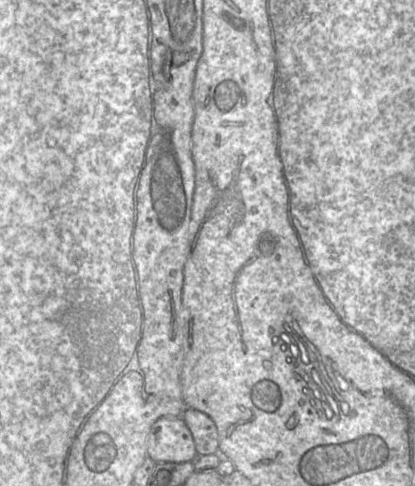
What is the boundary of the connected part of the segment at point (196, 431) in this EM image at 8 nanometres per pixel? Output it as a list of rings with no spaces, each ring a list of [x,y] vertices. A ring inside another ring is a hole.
[[[185,408],[181,417],[192,434],[198,454],[219,454],[217,428],[207,414],[193,408]]]

